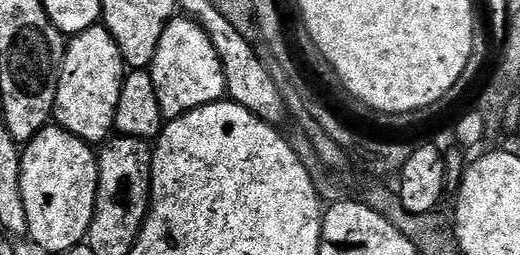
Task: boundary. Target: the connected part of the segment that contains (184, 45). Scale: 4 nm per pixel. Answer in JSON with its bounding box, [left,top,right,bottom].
[147,18,226,121]

